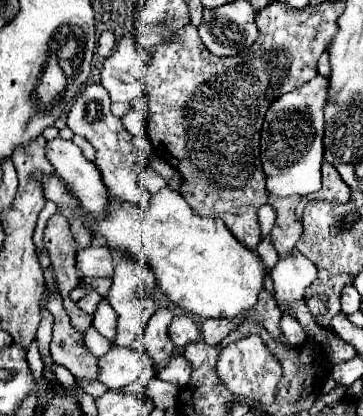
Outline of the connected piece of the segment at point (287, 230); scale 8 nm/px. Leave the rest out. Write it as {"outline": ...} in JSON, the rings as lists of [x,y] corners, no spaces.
{"outline":[[[270,193],[270,205],[276,207],[278,211],[278,219],[276,219],[276,227],[272,229],[272,241],[276,251],[280,253],[280,257],[288,257],[292,255],[292,249],[296,245],[296,241],[302,235],[302,223],[298,221],[294,209],[296,205],[302,201],[302,195],[292,195],[292,197],[276,197]]]}

